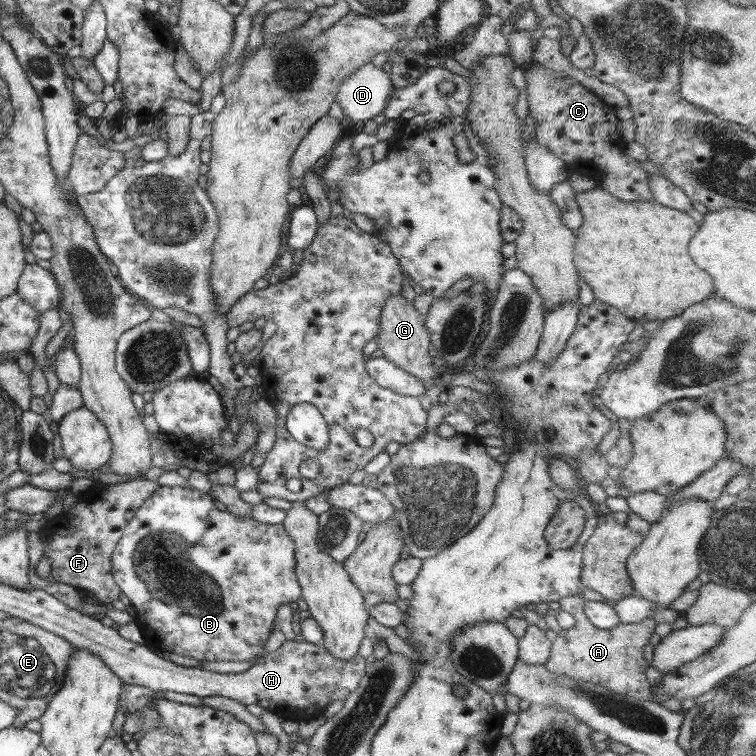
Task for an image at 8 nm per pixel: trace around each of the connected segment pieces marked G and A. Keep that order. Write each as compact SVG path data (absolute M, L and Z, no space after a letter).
M401 294L390 296L382 306L378 327L380 327L380 332L375 339L378 348L383 352L382 356L394 362L398 368L416 376L426 386L426 389L440 384L437 368L432 365L433 357L428 353L431 342L430 333L425 325L425 315L420 314L412 302Z
M581 594L561 598L558 602L561 609L576 620L576 625L562 630L551 642L550 656L545 662L546 668L554 674L564 674L576 682L592 682L618 694L654 701L654 693L646 676L649 665L643 650L646 644L655 640L654 628L658 624L656 620L649 617L639 624L620 623L610 630L600 630L586 619L586 601Z

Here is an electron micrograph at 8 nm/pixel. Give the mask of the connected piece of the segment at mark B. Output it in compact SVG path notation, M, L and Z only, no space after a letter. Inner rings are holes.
M161 486L158 491L154 492L153 496L150 496L148 500L142 504L142 507L137 510L134 518L128 522L126 525L124 535L121 537L121 540L118 542L114 553L112 554L112 574L113 578L116 581L116 584L120 587L120 590L128 596L131 601L131 606L134 607L134 611L132 612L134 615L135 623L139 625L139 628L143 634L143 638L145 639L146 645L151 647L156 652L160 651L170 651L174 652L174 654L180 654L180 656L190 656L190 658L196 658L199 662L214 662L220 660L233 660L237 661L250 661L256 657L264 656L266 654L266 643L268 642L268 637L270 636L270 632L272 632L272 628L274 627L274 622L277 616L277 611L282 606L282 604L288 605L292 602L297 602L298 598L301 596L301 586L298 584L296 578L296 558L295 558L295 545L294 540L286 533L286 530L283 524L262 524L253 520L251 517L247 518L246 516L235 516L230 512L224 510L222 507L216 504L216 501L209 496L209 494L205 494L205 492L198 491L192 488L182 488L182 486Z

